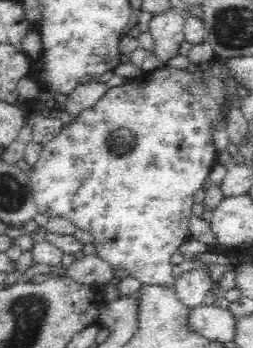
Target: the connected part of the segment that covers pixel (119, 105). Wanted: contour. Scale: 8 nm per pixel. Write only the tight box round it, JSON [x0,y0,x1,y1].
[28,57,234,289]

